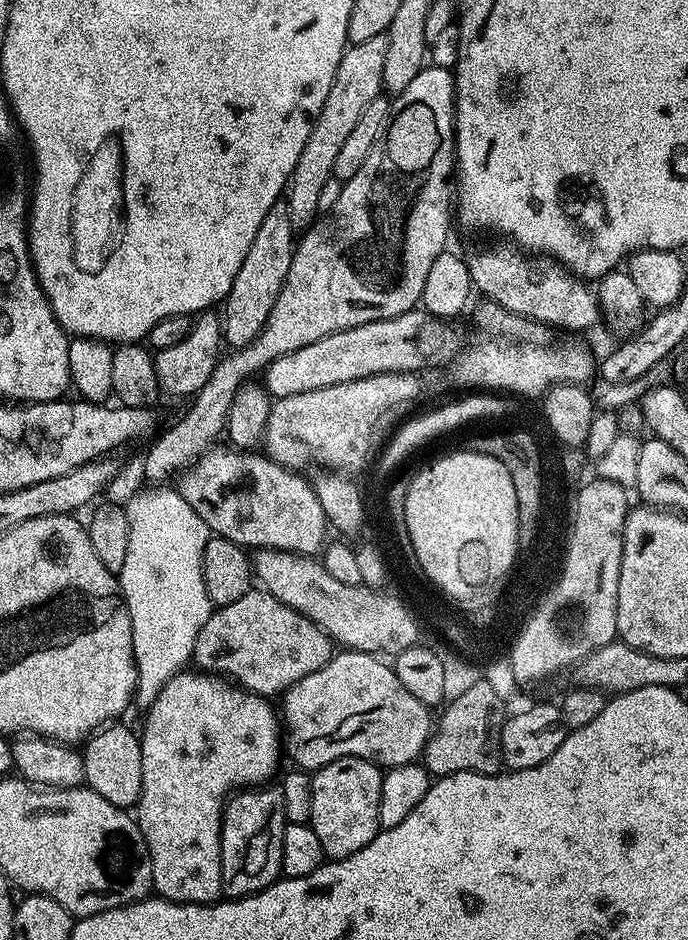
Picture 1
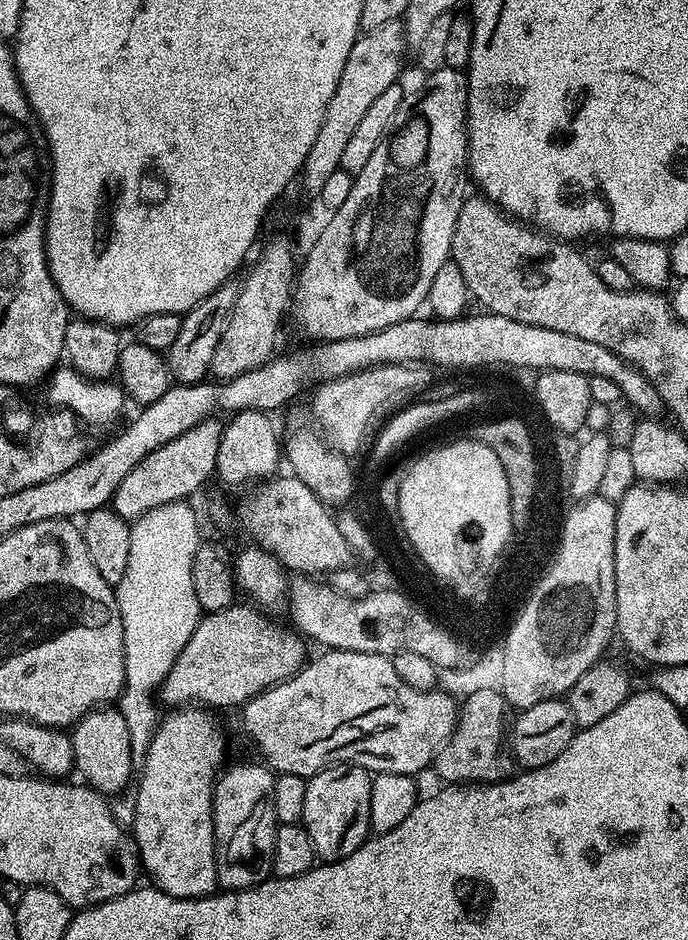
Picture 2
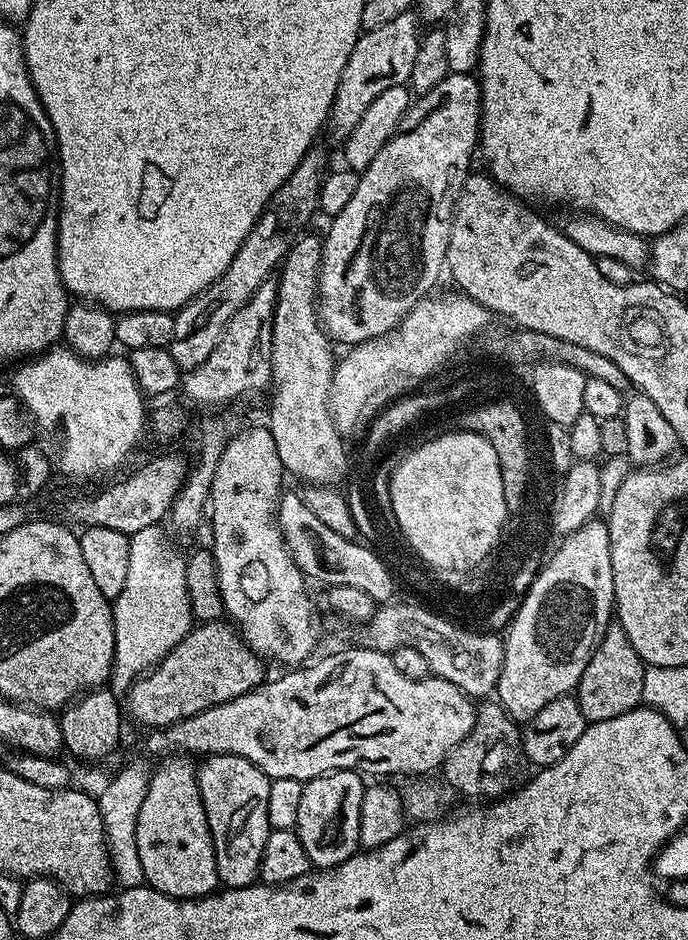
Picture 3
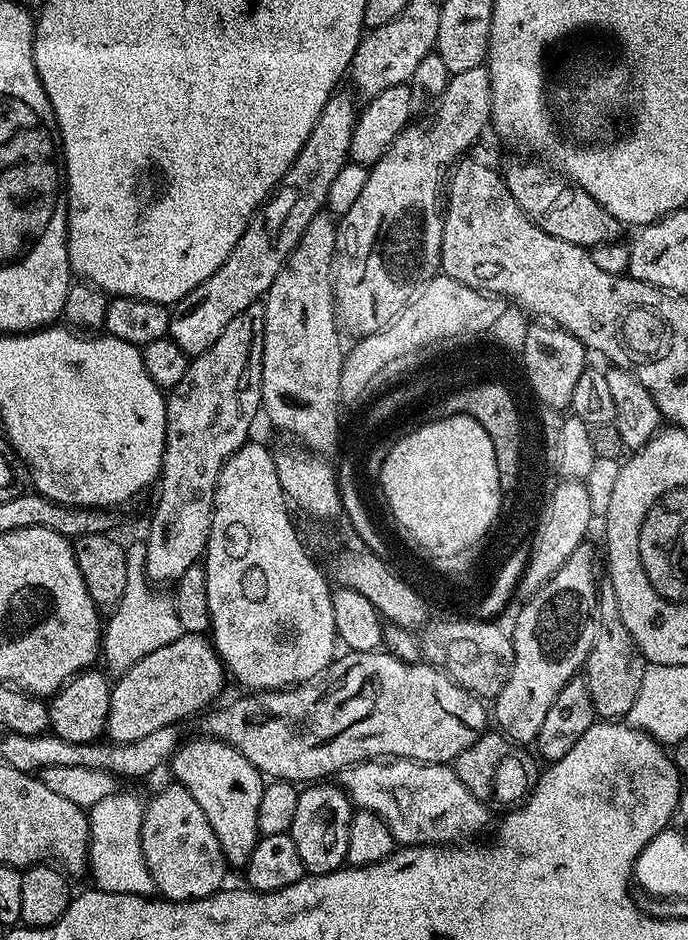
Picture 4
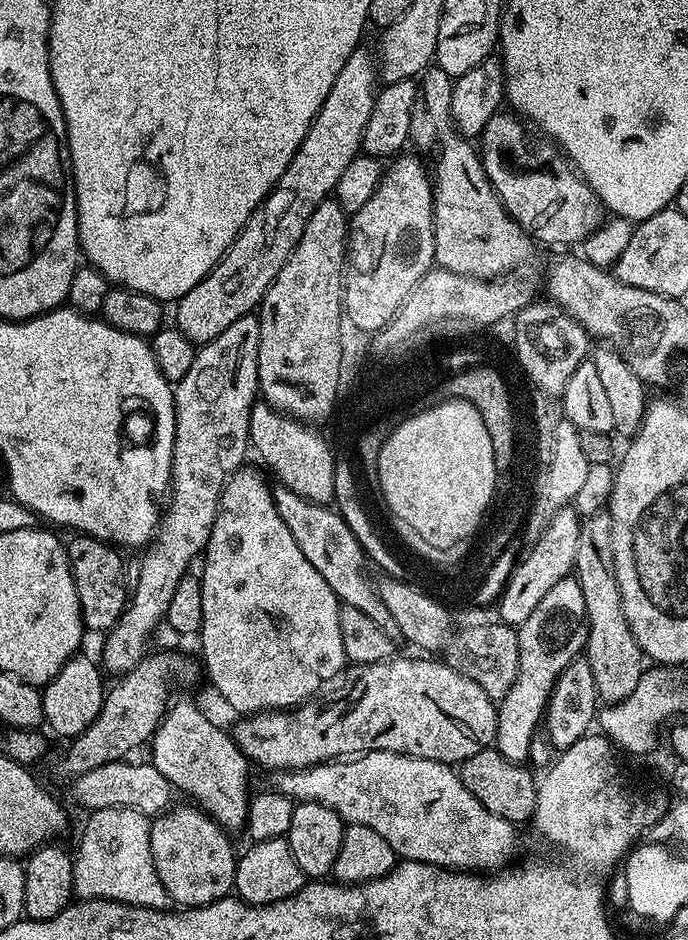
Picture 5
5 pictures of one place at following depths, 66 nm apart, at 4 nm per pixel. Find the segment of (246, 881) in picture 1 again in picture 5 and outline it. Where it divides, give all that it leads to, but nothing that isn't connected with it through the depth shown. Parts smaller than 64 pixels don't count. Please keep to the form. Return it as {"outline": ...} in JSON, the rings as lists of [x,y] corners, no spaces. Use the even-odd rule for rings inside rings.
{"outline":[[[188,700],[169,703],[156,733],[150,741],[150,762],[170,782],[177,793],[185,792],[221,828],[243,829],[248,823],[248,768],[250,761],[228,736],[199,708]]]}

